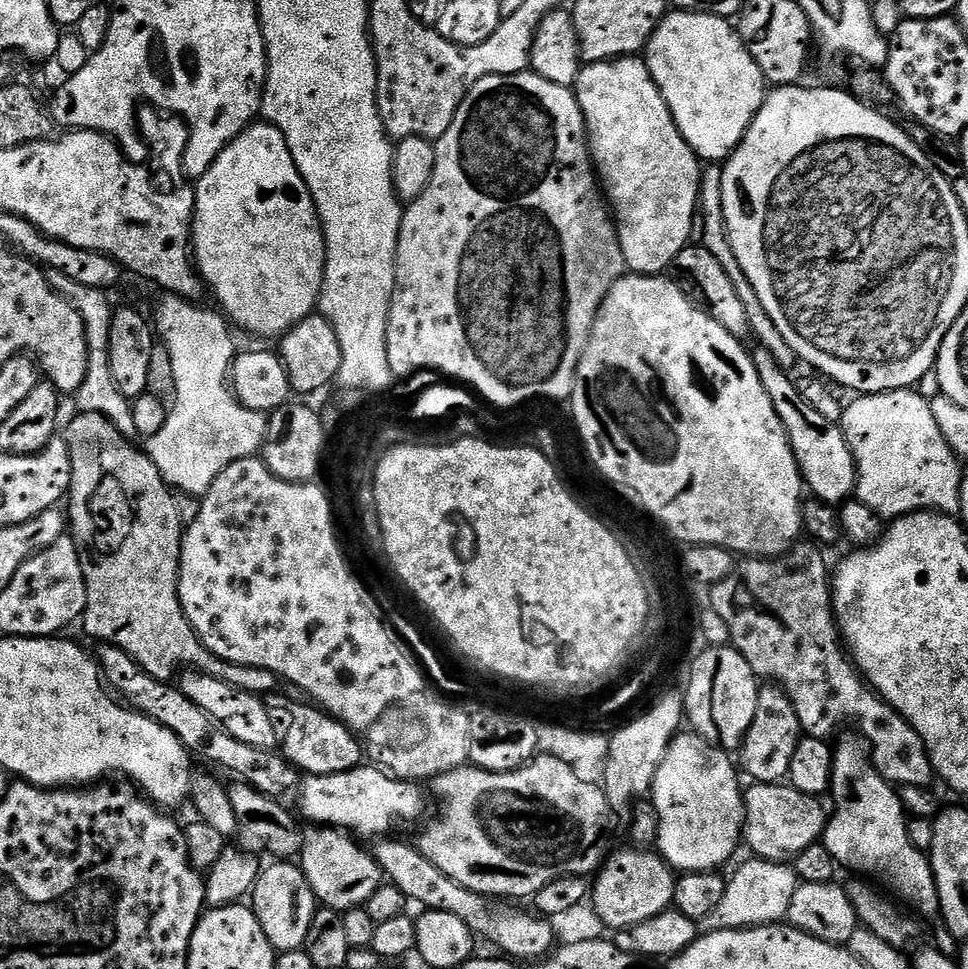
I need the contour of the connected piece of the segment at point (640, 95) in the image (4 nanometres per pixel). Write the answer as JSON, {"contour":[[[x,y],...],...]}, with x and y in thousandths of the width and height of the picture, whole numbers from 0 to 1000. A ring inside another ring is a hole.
{"contour":[[[642,60],[603,66],[593,94],[603,119],[603,128],[607,131],[607,154],[612,156],[612,168],[634,224],[646,278],[659,285],[689,282],[696,266],[700,266],[705,257],[712,255],[715,230],[721,227],[725,169],[719,156],[705,142],[664,61]]]}

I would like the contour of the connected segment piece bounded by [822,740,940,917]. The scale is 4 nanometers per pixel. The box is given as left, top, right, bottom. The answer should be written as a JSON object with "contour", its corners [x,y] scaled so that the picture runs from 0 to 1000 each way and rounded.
{"contour":[[[872,764],[868,769],[863,769],[858,821],[860,838],[857,834],[849,869],[853,877],[862,881],[865,893],[869,897],[877,896],[880,902],[887,902],[906,913],[914,912],[909,913],[914,917],[921,916],[920,924],[943,942],[951,946],[966,946],[970,942],[971,932],[967,924],[961,923],[963,893],[960,884],[940,869],[937,849],[926,850],[928,826],[923,810],[905,798],[894,771],[886,764]]]}

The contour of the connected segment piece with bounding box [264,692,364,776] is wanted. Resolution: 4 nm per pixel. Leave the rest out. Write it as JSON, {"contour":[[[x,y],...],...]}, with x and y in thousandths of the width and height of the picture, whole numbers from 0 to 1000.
{"contour":[[[276,715],[273,723],[282,746],[291,747],[291,744],[295,744],[295,751],[291,753],[291,778],[304,793],[317,800],[336,801],[357,798],[373,789],[376,772],[363,752],[356,750],[347,740],[339,738],[334,732],[322,727],[319,727],[320,729],[308,727],[290,716]]]}

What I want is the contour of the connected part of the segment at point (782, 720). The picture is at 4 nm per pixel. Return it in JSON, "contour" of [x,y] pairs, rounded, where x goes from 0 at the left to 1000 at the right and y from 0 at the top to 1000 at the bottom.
{"contour":[[[805,708],[786,709],[783,730],[779,733],[779,745],[775,745],[775,753],[771,753],[762,773],[762,788],[768,800],[773,800],[777,807],[809,806],[814,800],[816,782],[820,782],[820,774],[826,763],[829,756],[824,737],[820,737],[820,729],[814,717]]]}

